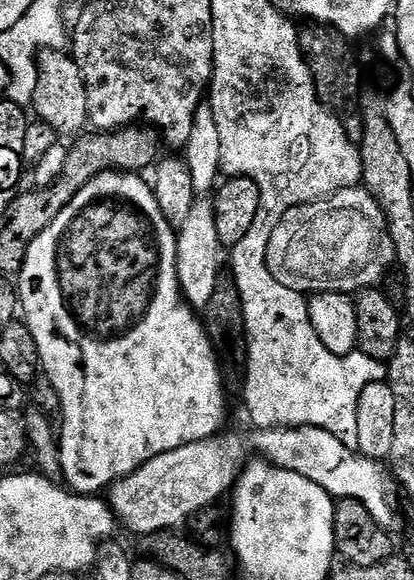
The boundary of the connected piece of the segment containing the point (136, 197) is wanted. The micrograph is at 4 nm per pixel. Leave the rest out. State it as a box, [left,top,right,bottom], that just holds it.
[17,171,229,491]

